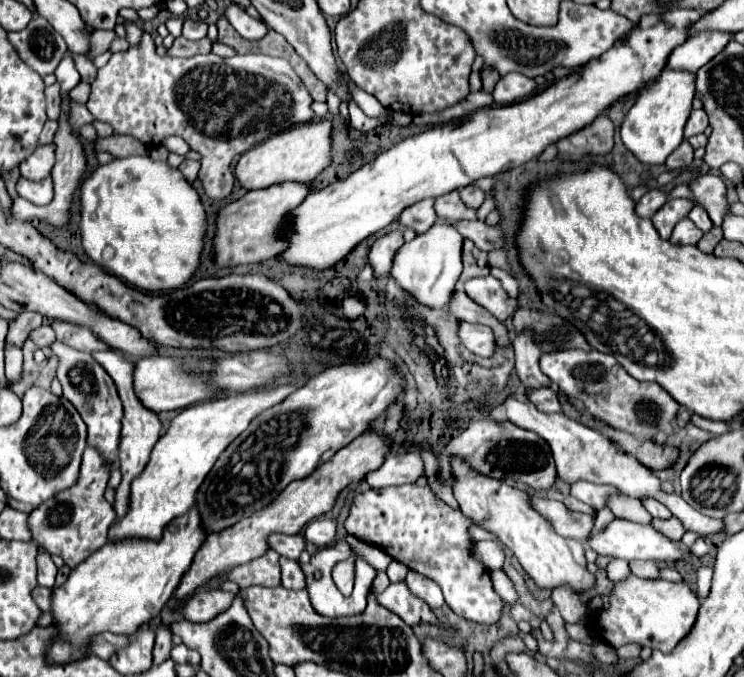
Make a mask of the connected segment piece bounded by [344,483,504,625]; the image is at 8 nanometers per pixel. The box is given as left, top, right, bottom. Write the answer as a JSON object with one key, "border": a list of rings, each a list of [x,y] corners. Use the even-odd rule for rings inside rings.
{"border":[[[416,483],[368,489],[356,495],[344,521],[348,535],[382,547],[392,559],[436,581],[444,593],[446,605],[456,615],[474,623],[494,625],[502,615],[504,601],[492,587],[490,571],[474,557],[474,541],[468,533],[472,525],[474,521],[460,509],[448,507],[428,485],[418,487]]]}

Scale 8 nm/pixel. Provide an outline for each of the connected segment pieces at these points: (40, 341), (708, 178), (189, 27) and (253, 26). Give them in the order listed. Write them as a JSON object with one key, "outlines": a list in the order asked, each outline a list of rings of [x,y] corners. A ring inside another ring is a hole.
{"outlines":[[[[42,325],[30,333],[30,339],[42,349],[42,347],[50,347],[56,341],[56,335],[54,335],[54,329],[50,325]]],[[[698,175],[690,183],[690,189],[696,197],[696,201],[708,211],[714,226],[722,225],[722,217],[728,211],[728,201],[726,201],[726,185],[722,177],[716,175]]],[[[186,19],[184,21],[184,29],[182,29],[182,35],[186,37],[186,39],[192,39],[192,41],[196,41],[196,39],[204,39],[206,37],[206,21],[200,21],[200,19],[196,19],[196,21],[192,21],[192,19]]],[[[228,5],[224,11],[226,19],[230,21],[230,25],[234,25],[234,29],[250,41],[258,41],[268,33],[268,27],[264,21],[258,21],[254,17],[250,17],[246,11],[242,11],[238,5]]]]}

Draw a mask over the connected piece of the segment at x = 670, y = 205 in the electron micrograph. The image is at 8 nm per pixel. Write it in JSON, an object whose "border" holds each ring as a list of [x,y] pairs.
{"border":[[[670,199],[662,205],[662,209],[652,217],[652,223],[662,239],[670,239],[674,225],[684,219],[692,211],[694,203],[688,199]]]}

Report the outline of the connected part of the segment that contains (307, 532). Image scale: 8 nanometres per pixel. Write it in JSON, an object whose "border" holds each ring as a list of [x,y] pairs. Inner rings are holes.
{"border":[[[316,519],[316,521],[310,521],[304,529],[304,537],[314,543],[316,547],[324,547],[324,545],[330,545],[334,541],[334,535],[336,535],[336,523],[330,521],[330,519]]]}

